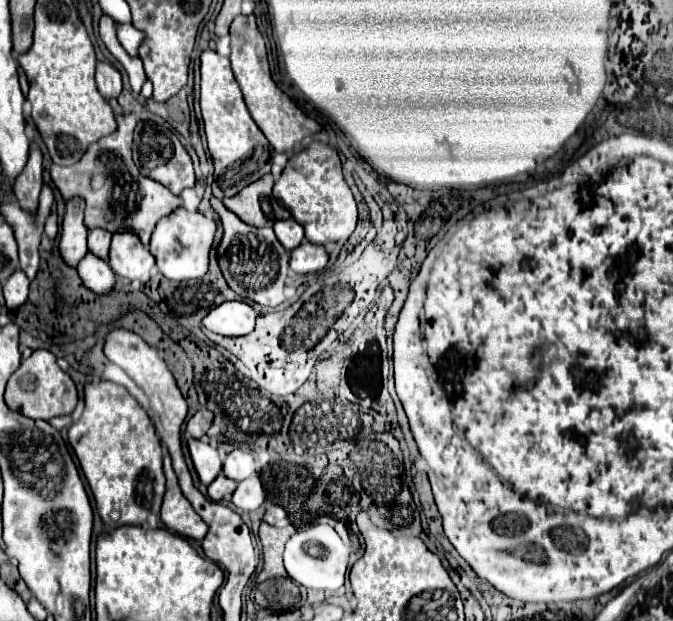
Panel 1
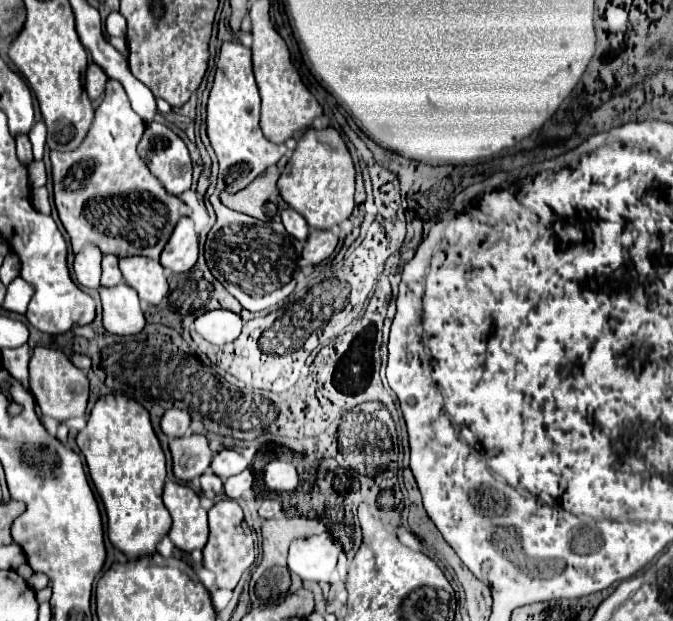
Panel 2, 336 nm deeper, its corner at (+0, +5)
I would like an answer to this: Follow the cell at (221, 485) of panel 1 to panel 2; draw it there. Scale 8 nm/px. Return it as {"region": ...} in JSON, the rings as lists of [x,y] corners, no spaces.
{"region":[[[207,470],[199,480],[201,480],[201,490],[203,490],[205,496],[211,496],[211,498],[217,498],[217,500],[225,498],[223,496],[223,482],[211,470]]]}

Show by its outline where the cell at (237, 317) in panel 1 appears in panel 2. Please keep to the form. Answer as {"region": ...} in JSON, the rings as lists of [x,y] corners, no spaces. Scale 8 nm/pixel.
{"region":[[[211,310],[195,320],[197,334],[215,346],[237,340],[237,336],[241,334],[241,326],[243,320],[229,310]]]}

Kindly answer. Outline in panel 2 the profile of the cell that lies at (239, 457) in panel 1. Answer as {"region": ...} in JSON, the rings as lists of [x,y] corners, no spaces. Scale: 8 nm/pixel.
{"region":[[[221,450],[211,460],[211,470],[221,478],[227,480],[229,476],[235,476],[249,468],[249,462],[235,450]]]}

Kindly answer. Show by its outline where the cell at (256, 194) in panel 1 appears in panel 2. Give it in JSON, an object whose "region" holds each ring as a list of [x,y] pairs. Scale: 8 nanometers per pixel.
{"region":[[[277,166],[267,168],[261,176],[257,176],[247,188],[243,188],[241,192],[235,194],[227,194],[221,192],[221,202],[231,208],[231,210],[239,210],[243,214],[249,214],[257,220],[269,220],[265,206],[267,204],[275,204],[277,210],[287,208],[287,204],[281,200],[279,192],[277,192],[277,178],[279,178],[279,170]]]}

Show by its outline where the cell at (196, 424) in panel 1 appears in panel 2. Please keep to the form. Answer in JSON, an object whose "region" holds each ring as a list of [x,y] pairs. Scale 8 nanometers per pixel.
{"region":[[[171,408],[161,416],[161,430],[169,438],[183,436],[189,430],[189,424],[191,424],[191,416],[187,410]]]}

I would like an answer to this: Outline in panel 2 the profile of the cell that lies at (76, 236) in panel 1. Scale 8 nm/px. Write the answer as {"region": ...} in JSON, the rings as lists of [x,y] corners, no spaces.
{"region":[[[87,246],[83,248],[73,262],[73,270],[77,280],[87,286],[87,288],[99,288],[99,276],[101,276],[101,258],[103,254],[99,252],[97,246]]]}

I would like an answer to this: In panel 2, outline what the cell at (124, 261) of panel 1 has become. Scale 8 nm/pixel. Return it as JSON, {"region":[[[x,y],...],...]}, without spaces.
{"region":[[[129,256],[119,260],[123,280],[127,286],[137,290],[139,298],[147,304],[157,306],[169,292],[169,284],[163,272],[163,266],[145,256]]]}

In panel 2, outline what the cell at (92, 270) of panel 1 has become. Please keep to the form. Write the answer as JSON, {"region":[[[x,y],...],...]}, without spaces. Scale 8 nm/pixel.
{"region":[[[121,282],[115,288],[99,288],[103,304],[103,326],[115,336],[133,336],[145,328],[145,316],[137,292]]]}

